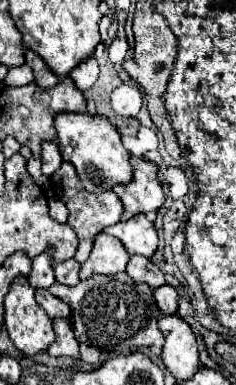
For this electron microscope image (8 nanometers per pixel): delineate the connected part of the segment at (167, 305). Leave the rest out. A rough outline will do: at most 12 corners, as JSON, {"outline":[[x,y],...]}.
{"outline":[[171,284],[153,292],[163,314],[177,312],[179,290]]}

